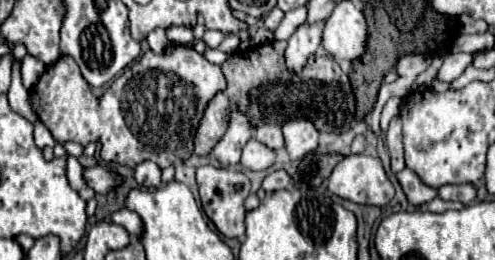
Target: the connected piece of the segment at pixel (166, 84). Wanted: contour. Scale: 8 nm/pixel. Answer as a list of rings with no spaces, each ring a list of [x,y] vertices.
[[[171,45],[161,53],[145,51],[123,69],[101,99],[95,99],[77,63],[61,55],[31,89],[31,105],[59,143],[77,141],[87,145],[97,137],[105,163],[133,169],[141,161],[151,159],[165,169],[177,159],[185,161],[193,155],[193,139],[203,111],[213,95],[221,93],[225,87],[227,79],[219,65],[209,63],[187,45]]]

